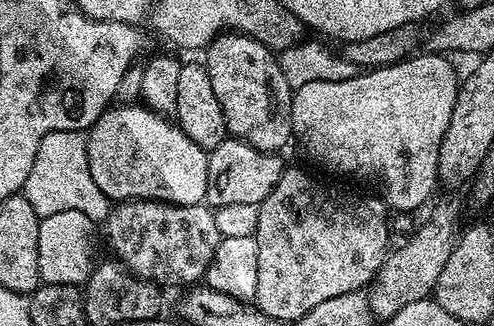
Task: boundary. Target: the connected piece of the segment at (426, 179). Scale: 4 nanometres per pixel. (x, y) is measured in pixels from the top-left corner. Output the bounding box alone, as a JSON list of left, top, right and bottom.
[291,54,459,213]

